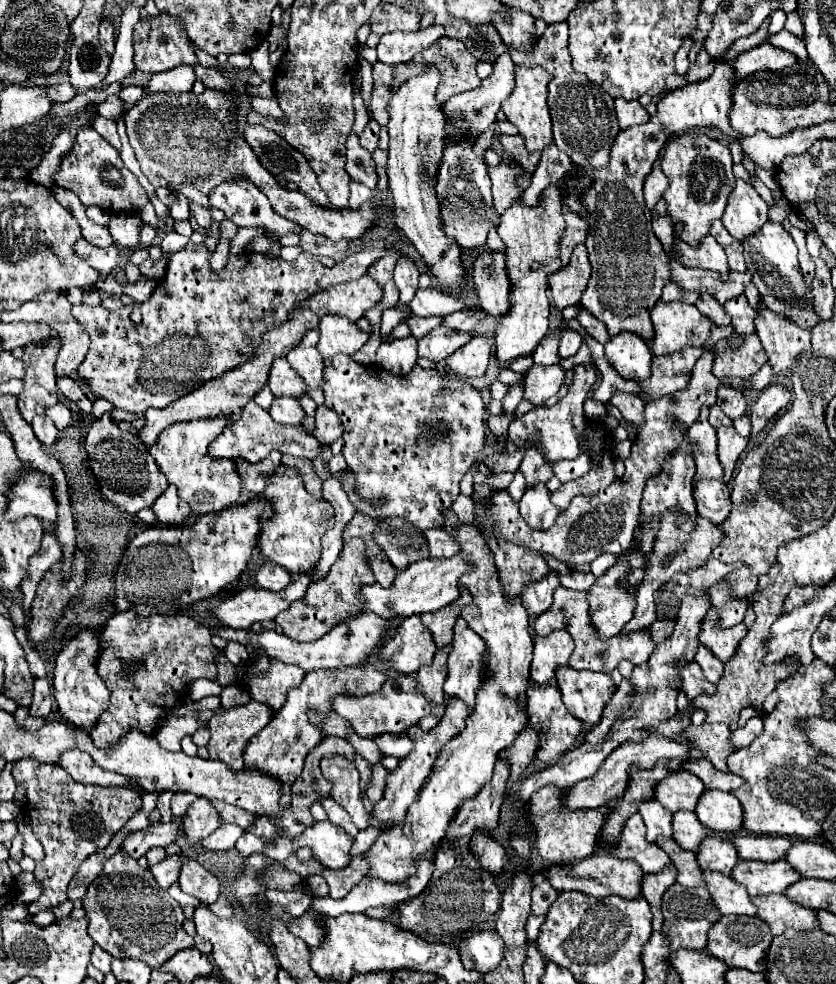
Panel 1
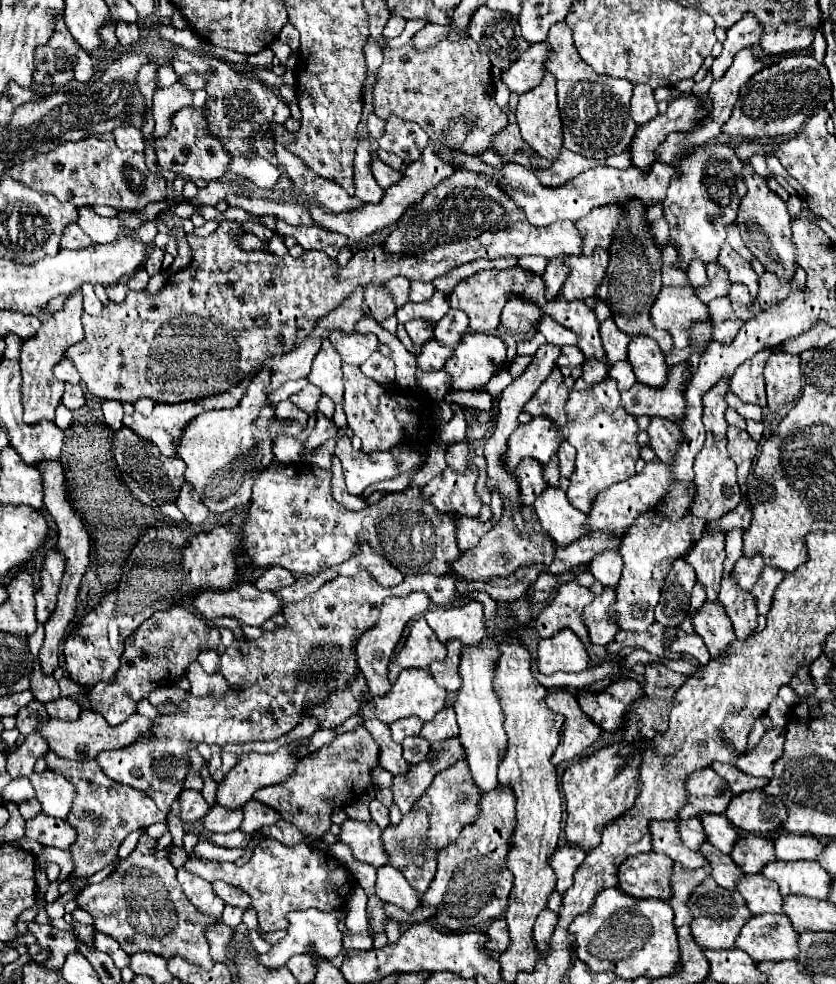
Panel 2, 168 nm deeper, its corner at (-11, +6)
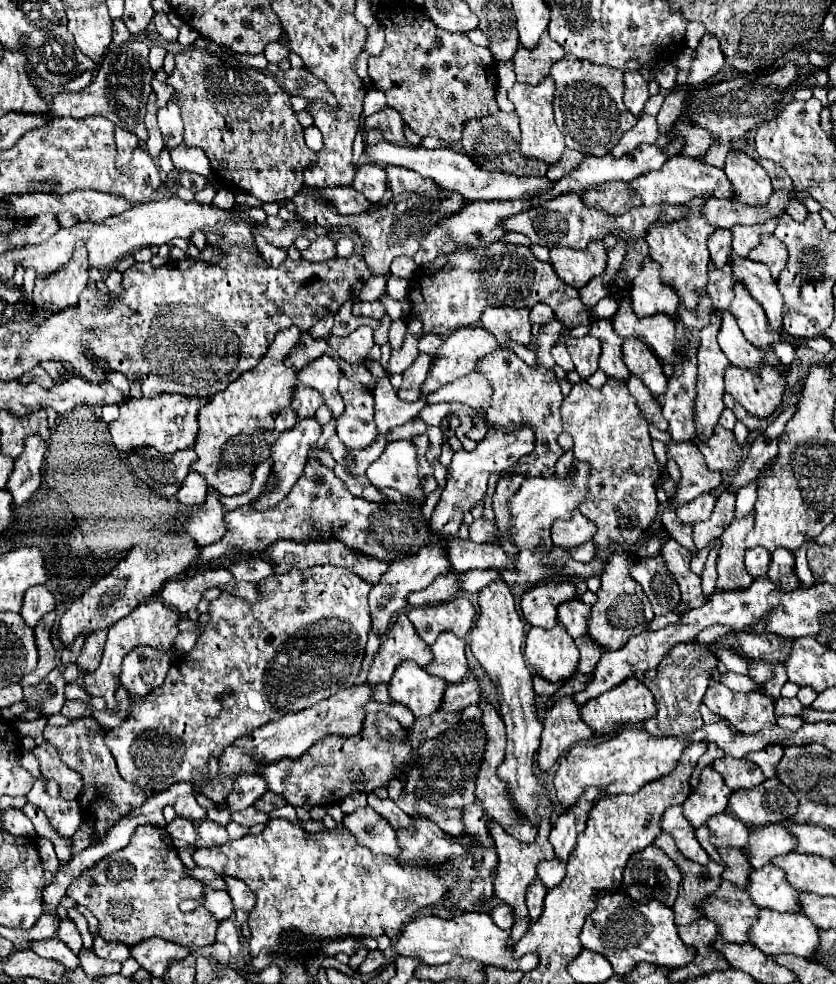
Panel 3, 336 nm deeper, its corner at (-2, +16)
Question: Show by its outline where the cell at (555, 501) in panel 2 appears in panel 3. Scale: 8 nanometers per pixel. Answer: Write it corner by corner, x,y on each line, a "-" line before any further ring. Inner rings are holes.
578,510
574,512
572,520
556,520
552,526
552,542
564,548
578,548
584,542
592,540
596,528
592,520
586,520

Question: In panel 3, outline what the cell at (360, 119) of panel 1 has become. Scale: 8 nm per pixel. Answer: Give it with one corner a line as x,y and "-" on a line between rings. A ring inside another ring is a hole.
362,164
356,168
356,178
352,186
362,192
370,202
378,204
386,196
386,172
380,166
374,164

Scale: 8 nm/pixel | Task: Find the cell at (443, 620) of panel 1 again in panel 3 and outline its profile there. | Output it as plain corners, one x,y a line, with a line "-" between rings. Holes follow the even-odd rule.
454,598
426,608
410,608
406,616
414,624
418,636
432,646
440,632
454,632
458,638
466,638
468,628
474,624
476,610
468,598

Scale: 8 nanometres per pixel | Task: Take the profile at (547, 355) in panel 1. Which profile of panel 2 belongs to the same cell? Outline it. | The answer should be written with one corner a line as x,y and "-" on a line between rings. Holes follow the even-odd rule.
563,346
561,356
557,360
557,366
579,366
583,362
583,352
577,346

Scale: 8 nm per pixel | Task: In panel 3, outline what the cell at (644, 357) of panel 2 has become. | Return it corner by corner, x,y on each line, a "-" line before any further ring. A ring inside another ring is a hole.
626,338
622,344
622,356
624,356
624,364
628,366
630,374
640,378
644,386
650,390
652,398
658,400
666,392
668,378
664,376
662,364
654,356
654,352
650,352
650,348
642,344
642,340

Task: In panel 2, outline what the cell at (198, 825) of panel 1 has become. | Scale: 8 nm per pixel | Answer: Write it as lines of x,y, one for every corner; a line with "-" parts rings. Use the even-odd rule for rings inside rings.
297,740
297,742
291,742
283,748
279,748
277,752
273,754
257,754
257,752
247,752
247,754
241,754
239,758
239,764
229,770
225,774
225,778
217,784
217,804
223,806
223,808
229,808
229,810
235,810
235,806
243,806
245,802
251,800
253,792
263,788
263,786
269,786
269,784
277,784
277,782
283,782
295,768
295,764
299,762
299,758
293,754
293,746
295,744
307,744
309,740

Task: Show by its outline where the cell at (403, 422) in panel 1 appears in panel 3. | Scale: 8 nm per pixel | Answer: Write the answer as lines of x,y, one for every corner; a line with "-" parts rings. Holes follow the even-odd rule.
346,376
340,378
340,388
346,408
336,418
336,436
348,448
362,450
378,434
374,424
374,396
366,386
350,382

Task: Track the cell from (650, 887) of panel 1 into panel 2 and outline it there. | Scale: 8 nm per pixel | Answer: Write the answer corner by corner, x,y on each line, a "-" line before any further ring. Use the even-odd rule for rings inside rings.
673,864
673,874
671,874
671,898
669,906
675,912
675,926
683,926
691,922
691,912
687,908
687,898
691,896
693,888
703,882
703,878
709,874
707,866
697,868
697,870
685,870
681,864

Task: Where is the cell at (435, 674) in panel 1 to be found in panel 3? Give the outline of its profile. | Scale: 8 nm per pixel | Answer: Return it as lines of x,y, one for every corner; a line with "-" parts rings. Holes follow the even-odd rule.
442,632
432,646
434,660
424,668
428,674
440,676
450,684
456,684
458,680
466,678
468,674
468,664
464,656
464,646
466,642
452,632

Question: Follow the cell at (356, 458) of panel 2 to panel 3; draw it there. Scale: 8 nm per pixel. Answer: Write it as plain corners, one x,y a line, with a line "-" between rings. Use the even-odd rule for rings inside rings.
410,440
392,442
368,468
366,476
378,488
394,488
414,500
426,500
426,494
420,488
416,446

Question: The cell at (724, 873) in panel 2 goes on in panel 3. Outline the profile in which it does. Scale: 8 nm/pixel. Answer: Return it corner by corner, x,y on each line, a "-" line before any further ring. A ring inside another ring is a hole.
718,848
722,860
728,864
726,870
724,870
724,880
736,884
738,888
746,888
746,880
752,872
750,868
750,860
748,856
744,854
744,850
740,848

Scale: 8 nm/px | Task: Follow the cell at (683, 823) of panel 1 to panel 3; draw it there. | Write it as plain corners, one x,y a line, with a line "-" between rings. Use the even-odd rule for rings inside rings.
718,814
712,816
708,820
708,828
710,828
710,842
720,848
720,846
736,846
736,848
744,848
748,844
748,836
750,836
750,828
746,824
742,824
736,816
726,814

